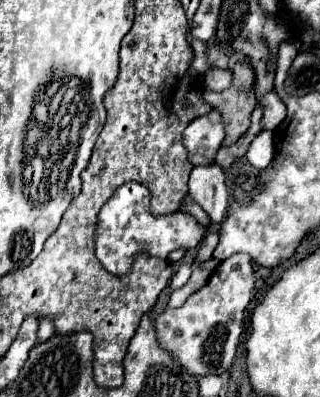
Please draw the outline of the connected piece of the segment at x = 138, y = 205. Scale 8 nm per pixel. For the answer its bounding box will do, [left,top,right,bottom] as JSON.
[96,182,206,274]

